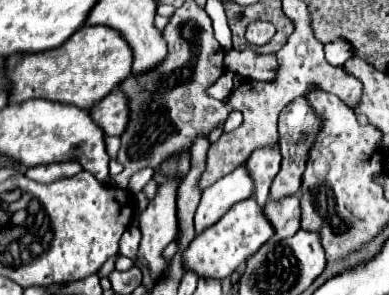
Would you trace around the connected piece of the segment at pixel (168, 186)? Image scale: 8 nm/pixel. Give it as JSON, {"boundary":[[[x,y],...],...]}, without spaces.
{"boundary":[[[153,174],[157,182],[157,194],[149,202],[149,206],[139,214],[141,220],[141,246],[139,246],[139,260],[151,270],[153,278],[163,274],[163,266],[167,260],[161,256],[163,248],[175,238],[175,196],[177,196],[177,182],[173,176],[167,174]]]}

